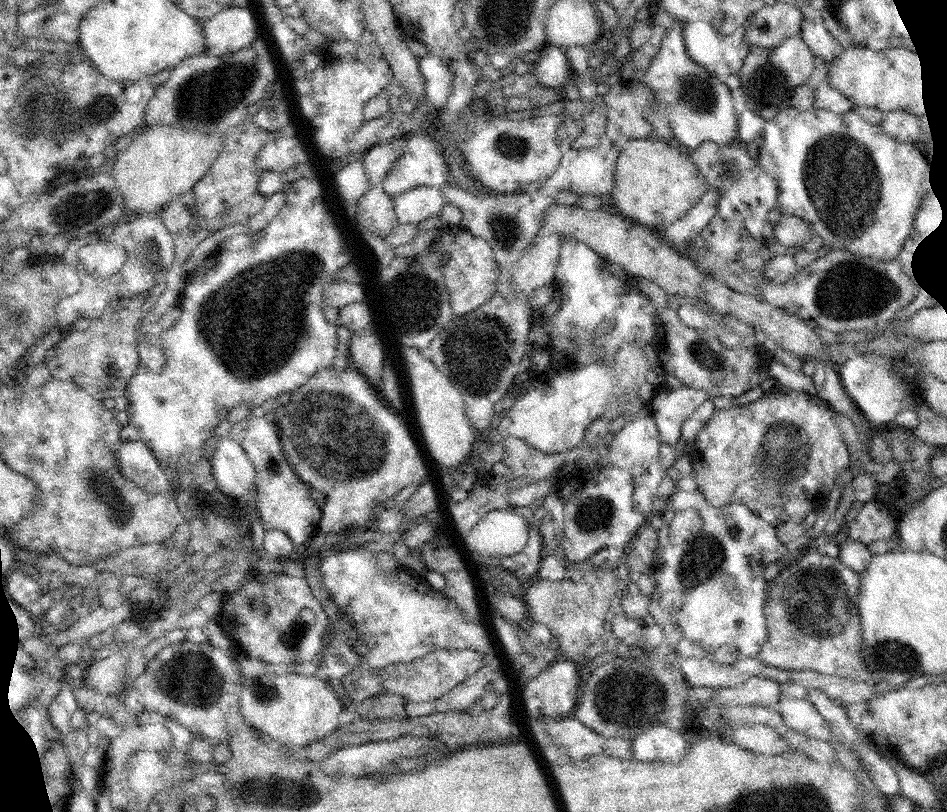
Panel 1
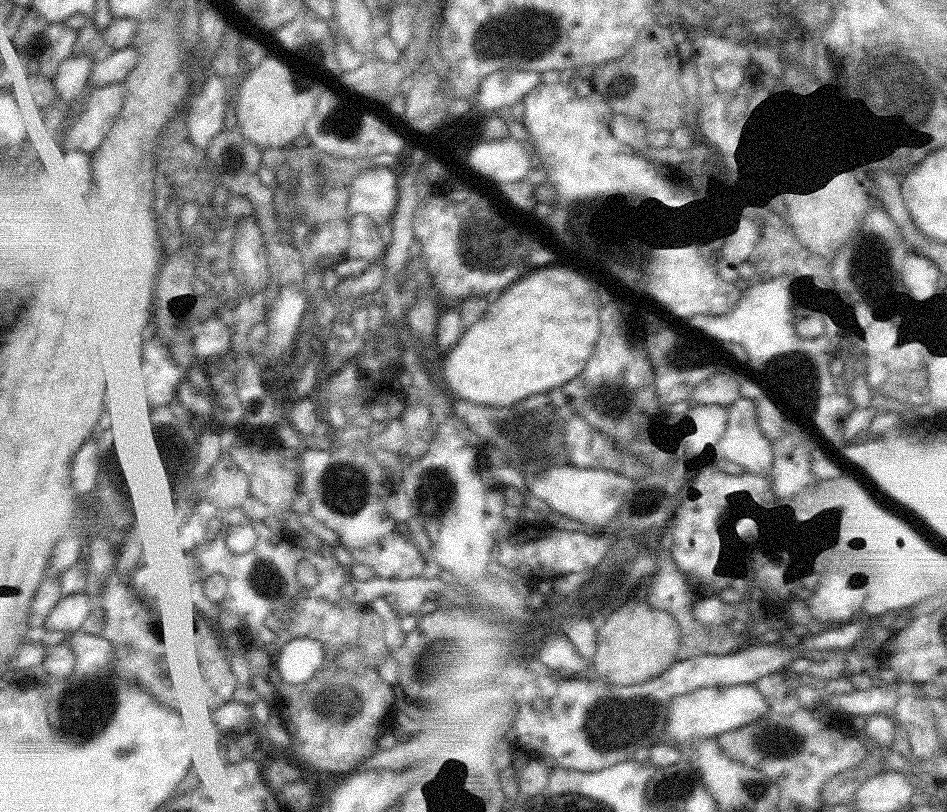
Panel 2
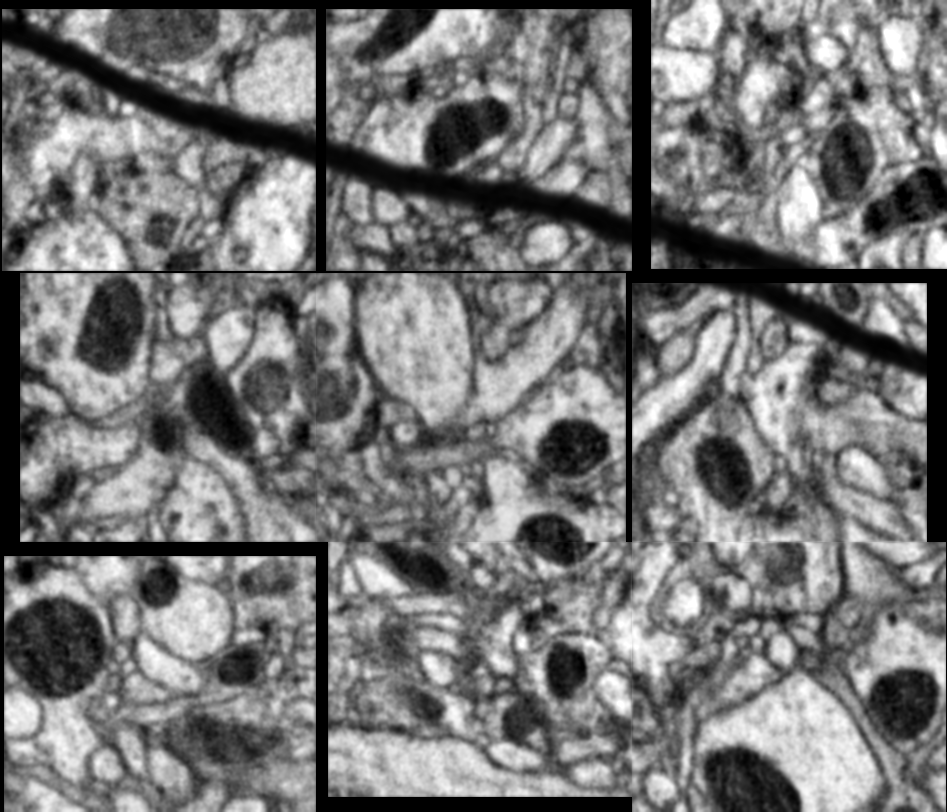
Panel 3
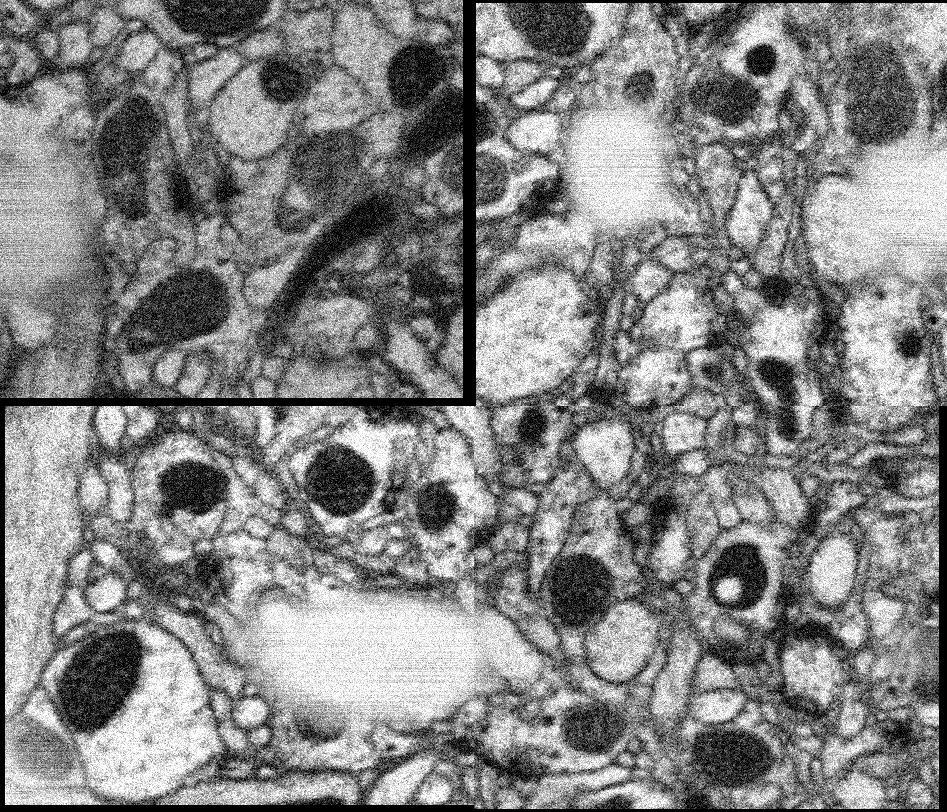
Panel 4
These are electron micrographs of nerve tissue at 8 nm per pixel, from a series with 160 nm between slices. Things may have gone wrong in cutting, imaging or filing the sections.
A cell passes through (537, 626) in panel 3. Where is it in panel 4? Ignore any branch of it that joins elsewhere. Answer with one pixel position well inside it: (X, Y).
(243, 503)

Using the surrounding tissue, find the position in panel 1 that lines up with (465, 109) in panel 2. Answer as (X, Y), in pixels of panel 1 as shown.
(187, 508)

